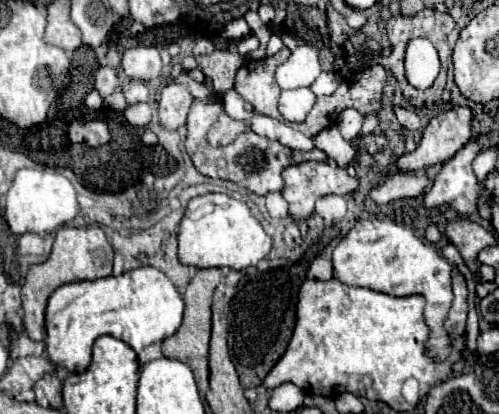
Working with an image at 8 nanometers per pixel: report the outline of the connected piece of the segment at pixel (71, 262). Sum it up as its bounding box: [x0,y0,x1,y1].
[22,227,114,341]

